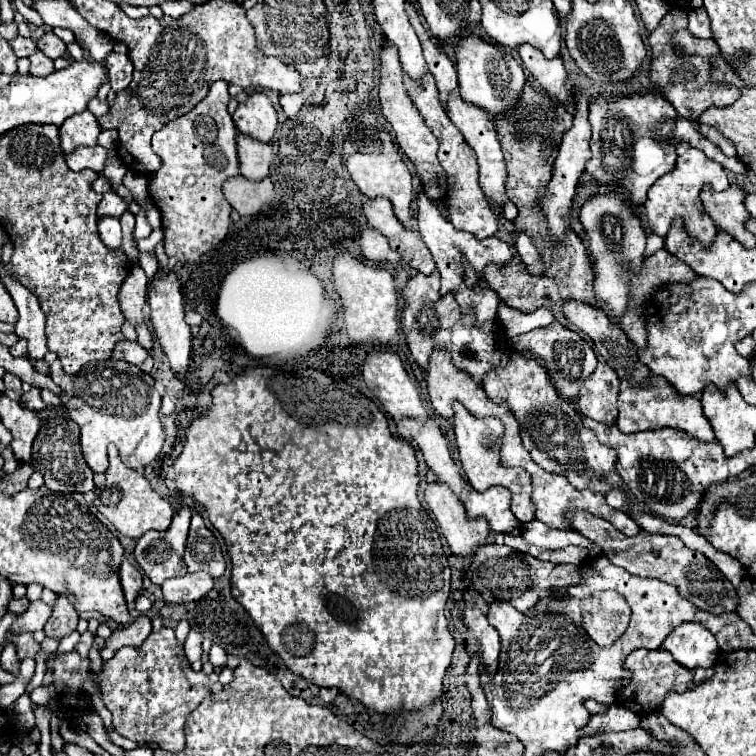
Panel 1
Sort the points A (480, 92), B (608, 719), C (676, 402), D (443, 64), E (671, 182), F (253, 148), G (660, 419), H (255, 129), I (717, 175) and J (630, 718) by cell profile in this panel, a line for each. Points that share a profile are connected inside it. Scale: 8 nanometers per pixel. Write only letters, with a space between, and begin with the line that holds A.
A
B J
C G
D
E I
F
H

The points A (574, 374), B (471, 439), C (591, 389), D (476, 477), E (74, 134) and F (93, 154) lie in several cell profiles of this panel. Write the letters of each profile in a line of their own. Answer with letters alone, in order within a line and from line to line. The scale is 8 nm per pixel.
A
B D
C
E
F

